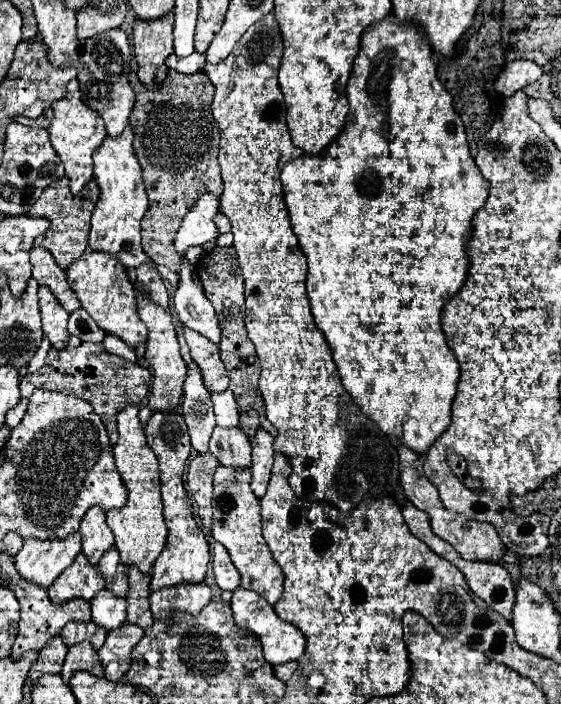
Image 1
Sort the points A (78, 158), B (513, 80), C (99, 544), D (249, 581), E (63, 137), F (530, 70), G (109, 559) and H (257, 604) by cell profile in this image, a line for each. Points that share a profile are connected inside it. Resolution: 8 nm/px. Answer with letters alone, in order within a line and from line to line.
A E
B F
C
D
G
H

